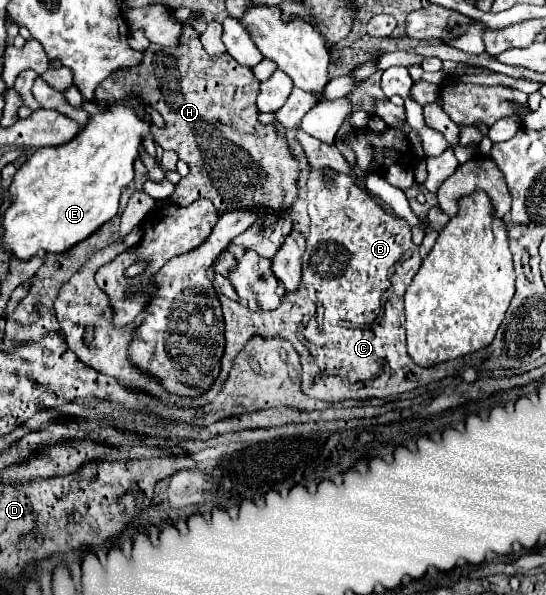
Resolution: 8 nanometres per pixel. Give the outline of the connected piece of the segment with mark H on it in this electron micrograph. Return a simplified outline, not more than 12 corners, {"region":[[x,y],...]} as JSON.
{"region":[[184,25],[94,93],[140,91],[162,149],[190,165],[170,201],[218,211],[296,201],[260,81]]}

